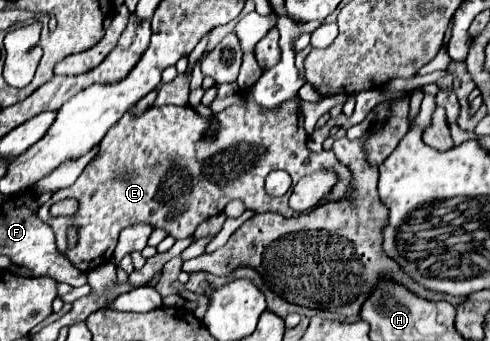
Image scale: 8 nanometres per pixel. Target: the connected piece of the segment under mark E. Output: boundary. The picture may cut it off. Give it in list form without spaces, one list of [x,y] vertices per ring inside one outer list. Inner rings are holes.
[[[247,98],[245,106],[233,104],[219,112],[217,118],[221,132],[217,138],[207,140],[207,124],[191,106],[153,106],[141,116],[129,110],[121,118],[121,124],[107,132],[99,144],[99,152],[77,182],[57,190],[49,202],[39,208],[37,216],[53,228],[57,248],[61,248],[81,272],[87,272],[111,260],[117,236],[125,226],[149,224],[165,230],[175,240],[185,240],[193,236],[201,222],[221,214],[231,200],[241,200],[245,208],[255,214],[273,210],[283,216],[295,216],[287,204],[289,192],[283,198],[271,198],[263,190],[265,176],[275,168],[289,172],[293,186],[303,176],[331,170],[337,174],[337,186],[329,192],[328,200],[340,200],[349,192],[351,174],[339,164],[335,154],[331,150],[311,152],[307,148],[307,134],[297,102],[291,100],[273,110],[265,110]],[[69,196],[79,200],[79,212],[73,218],[53,218],[49,206]],[[69,230],[77,230],[75,248],[67,248]]]

